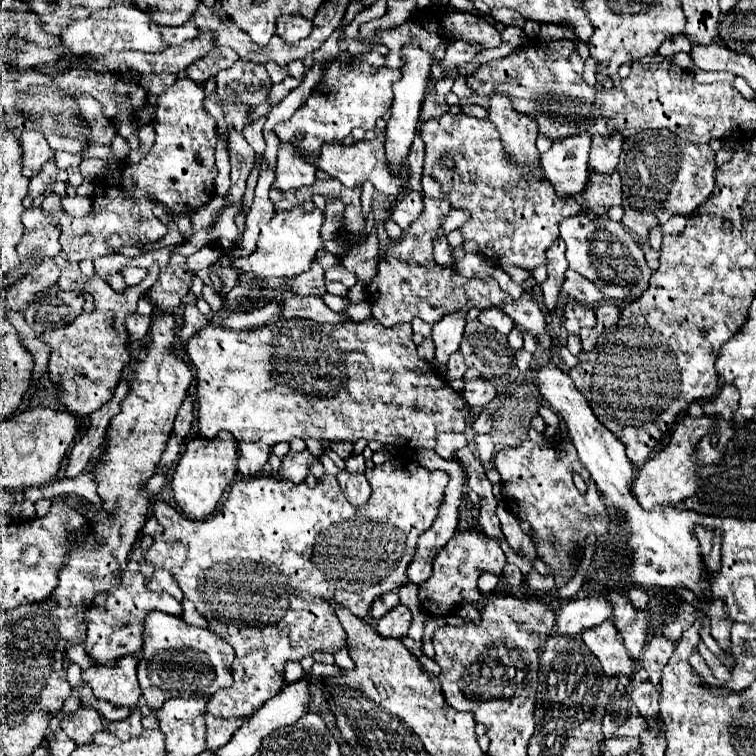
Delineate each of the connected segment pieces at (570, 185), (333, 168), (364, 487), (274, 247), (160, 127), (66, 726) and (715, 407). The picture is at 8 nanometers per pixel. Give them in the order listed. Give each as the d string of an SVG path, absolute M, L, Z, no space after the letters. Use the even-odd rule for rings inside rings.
M580 133L576 137L554 141L552 147L542 153L540 163L556 195L580 197L580 193L584 193L588 185L588 151L590 135Z
M376 137L372 141L354 141L352 145L344 143L328 143L322 145L320 157L304 157L306 161L312 161L318 169L326 171L330 177L340 179L346 187L362 187L362 181L370 181L380 193L384 195L396 195L400 189L404 189L404 195L408 193L408 171L402 173L402 177L394 177L388 169L386 155L384 155L384 137Z
M342 471L338 475L338 483L342 493L346 495L346 499L354 505L354 507L362 507L368 503L370 497L370 485L366 481L364 475L350 475L346 471Z
M302 207L290 211L278 211L260 231L258 247L246 259L236 259L232 265L240 271L252 271L260 279L270 277L296 277L310 269L316 253L324 247L320 237L320 229L324 225L324 213L320 209L312 209L310 213L302 211Z
M180 71L176 83L158 95L153 121L156 141L152 151L136 165L116 161L116 167L108 169L108 173L94 183L92 211L86 217L76 219L68 215L54 193L42 201L44 213L52 213L56 225L60 225L60 245L68 261L96 259L108 255L110 247L120 249L124 245L158 241L166 233L166 227L152 215L156 203L168 209L180 209L180 213L194 213L212 199L216 177L216 121L204 113L204 97L204 89L188 79L186 71Z
M78 709L72 717L62 721L62 731L76 745L90 745L92 737L102 731L102 719L94 709Z
M724 385L724 389L710 401L706 401L702 405L706 415L718 415L720 417L720 425L724 425L724 419L732 419L734 411L736 411L736 401L738 401L738 393L734 385Z

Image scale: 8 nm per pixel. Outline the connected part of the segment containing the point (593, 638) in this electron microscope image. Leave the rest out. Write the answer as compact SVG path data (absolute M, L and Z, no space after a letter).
M604 621L592 629L586 629L582 633L582 639L600 659L606 676L633 675L636 661L628 657L624 641L620 641L620 631L614 627L612 621Z

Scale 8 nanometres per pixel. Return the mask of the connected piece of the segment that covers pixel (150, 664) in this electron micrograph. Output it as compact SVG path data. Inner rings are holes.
M162 611L148 613L144 623L142 659L138 661L138 683L150 709L158 711L164 701L172 697L190 697L200 693L208 699L220 687L232 683L232 661L232 647L210 629L188 625L182 617Z

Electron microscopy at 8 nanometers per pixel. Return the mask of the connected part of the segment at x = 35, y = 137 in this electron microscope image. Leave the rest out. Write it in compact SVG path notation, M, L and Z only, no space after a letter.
M26 131L24 137L23 170L24 176L31 178L39 173L47 161L54 159L54 151L40 131Z

